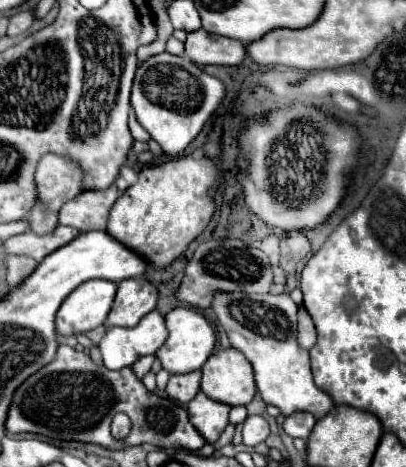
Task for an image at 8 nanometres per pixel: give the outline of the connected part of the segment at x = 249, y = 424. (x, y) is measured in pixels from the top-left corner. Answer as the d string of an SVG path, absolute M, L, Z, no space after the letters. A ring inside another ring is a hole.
M253 415L245 419L243 423L243 443L245 445L263 443L267 437L269 437L269 423L263 417Z

